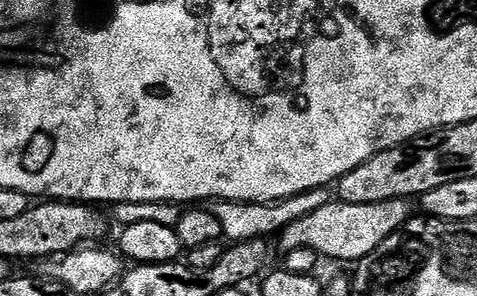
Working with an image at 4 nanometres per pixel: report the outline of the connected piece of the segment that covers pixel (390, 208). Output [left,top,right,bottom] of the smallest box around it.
[278,199,413,265]

